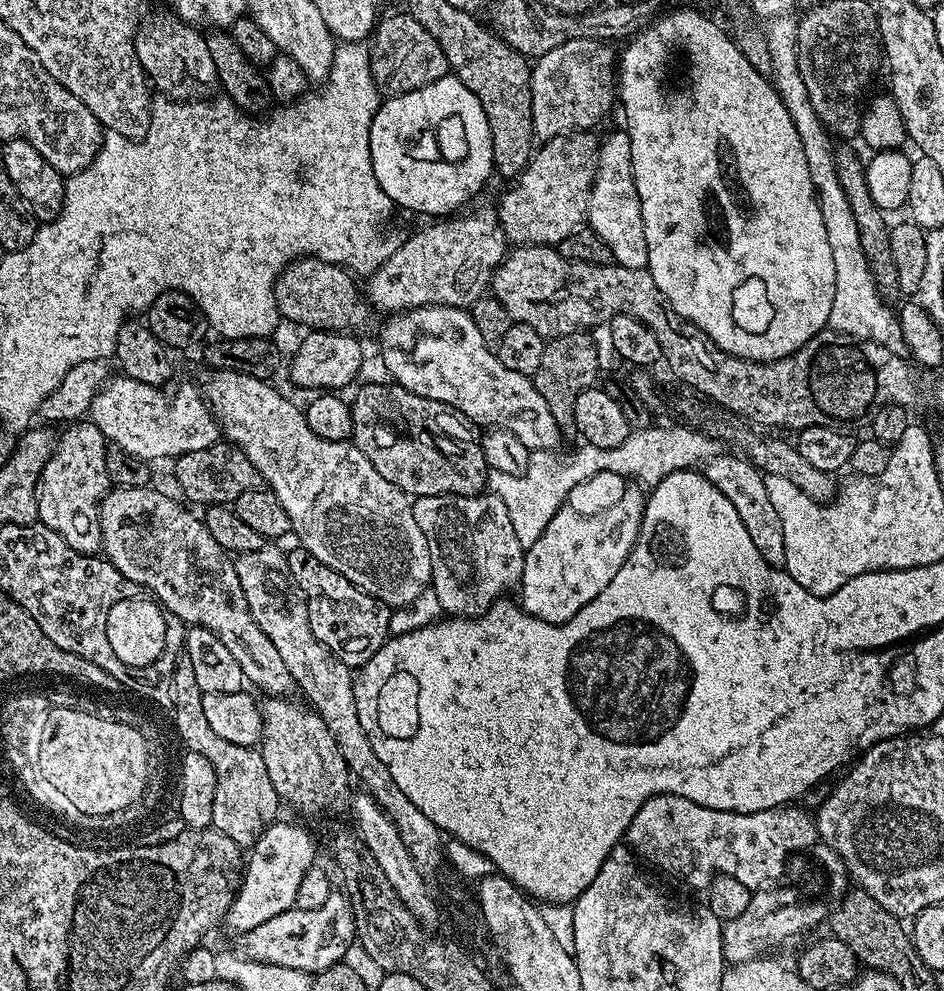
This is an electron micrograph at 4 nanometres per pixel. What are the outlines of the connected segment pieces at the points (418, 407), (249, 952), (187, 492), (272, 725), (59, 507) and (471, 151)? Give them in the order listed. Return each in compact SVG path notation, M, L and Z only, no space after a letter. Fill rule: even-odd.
M395 382L388 384L368 384L364 392L351 401L352 438L366 458L386 478L394 482L409 498L418 496L479 496L485 491L488 483L489 466L482 454L480 436L473 421L460 415L454 408L447 408L442 402L422 398L410 390L401 388Z
M334 890L318 910L302 910L293 906L282 914L254 926L239 937L239 951L249 960L274 966L293 967L309 974L341 963L348 947L356 940L356 914L352 901L343 891ZM341 892L341 893L340 893Z
M217 442L206 450L194 450L175 461L176 480L184 491L185 501L193 500L199 506L214 504L231 505L242 494L252 488L261 487L262 481L254 462L246 458L246 454L231 442Z
M268 698L265 701L262 704L264 733L260 735L258 750L281 801L287 807L289 804L304 812L316 812L319 808L328 812L340 812L343 808L345 811L350 804L350 773L338 750L338 742L334 742L334 734L326 730L326 722L322 722L311 707L295 704L295 699Z
M72 422L63 433L59 433L56 449L52 452L50 462L40 475L40 486L36 494L36 514L39 523L59 534L74 550L87 556L97 555L101 551L104 538L100 525L100 503L110 491L110 481L106 470L106 450L109 443L104 439L102 430L90 422Z
M451 74L438 78L438 82L430 82L430 86L425 88L410 90L401 96L388 96L374 114L374 122L370 126L370 158L374 166L374 178L378 178L378 186L382 186L382 190L386 190L386 194L397 209L409 208L412 212L421 212L424 216L432 216L428 218L447 217L449 214L455 213L452 212L455 208L462 207L471 196L478 195L480 187L487 182L488 175L493 175L492 139L490 138L486 110L482 110L482 102L478 102L476 95L458 77Z

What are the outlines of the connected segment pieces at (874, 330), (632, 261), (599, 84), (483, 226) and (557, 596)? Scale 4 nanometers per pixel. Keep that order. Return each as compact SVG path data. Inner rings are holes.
M824 157L810 164L810 178L816 187L822 222L826 225L826 238L834 258L834 306L830 306L828 328L834 332L857 336L859 340L888 344L891 336L894 336L894 312L884 305L885 297L874 282L866 254L862 250L862 238L858 238L858 222L854 220L854 210L846 200L831 159Z
M620 130L620 132L612 132L598 148L598 155L596 157L596 180L592 183L592 193L588 199L588 218L586 221L587 227L594 230L594 234L598 234L598 238L602 238L602 242L606 242L606 246L610 250L613 261L615 263L626 266L627 268L647 268L648 267L648 251L646 250L646 230L642 226L642 206L638 198L638 190L634 186L634 174L632 173L632 155L630 154L630 138L627 131Z
M572 40L542 54L531 65L532 130L537 141L569 136L571 132L595 129L595 124L611 110L618 96L618 52L611 43L598 40Z
M464 216L461 220L446 218L432 222L429 228L416 232L408 241L393 250L385 264L367 277L366 299L373 309L382 308L387 314L399 314L409 308L422 308L429 304L445 304L451 308L471 309L474 301L489 291L492 274L506 255L506 237L497 217Z
M600 472L597 476L591 476L586 482L582 482L579 491L564 499L563 506L554 514L554 518L550 520L538 542L531 544L525 551L518 585L518 593L520 592L518 603L525 612L542 622L551 624L566 622L574 618L574 614L578 614L582 606L598 598L598 594L606 590L614 574L622 570L622 562L626 562L640 533L646 499L643 491L640 493L636 488L624 488L624 484L626 484L625 477L619 476L617 472Z

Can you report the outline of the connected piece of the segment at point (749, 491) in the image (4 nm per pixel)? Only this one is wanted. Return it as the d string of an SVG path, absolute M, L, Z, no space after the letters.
M725 454L709 460L702 468L704 477L718 490L722 490L726 498L730 498L730 506L738 510L738 518L742 518L742 526L746 526L746 534L750 534L754 546L758 546L758 552L766 558L766 562L773 566L783 565L786 558L783 528L781 518L778 518L778 513L774 510L766 492L765 473L743 455L735 455Z

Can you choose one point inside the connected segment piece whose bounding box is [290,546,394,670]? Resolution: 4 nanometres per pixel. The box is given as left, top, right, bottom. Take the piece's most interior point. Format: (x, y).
(354, 625)

